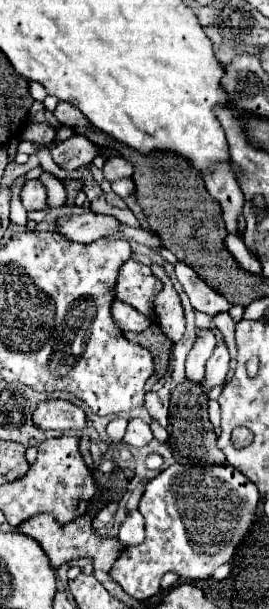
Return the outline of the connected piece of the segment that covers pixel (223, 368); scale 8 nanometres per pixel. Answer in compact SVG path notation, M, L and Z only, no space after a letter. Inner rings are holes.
M220 342L216 346L214 354L206 362L206 376L204 376L204 382L200 382L204 394L214 386L222 386L224 384L226 374L228 374L228 362L230 362L230 354L226 350L226 344Z

